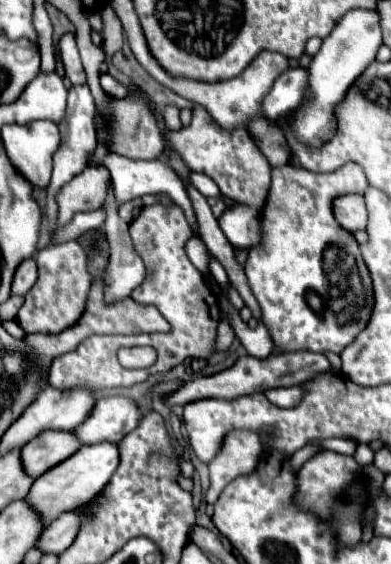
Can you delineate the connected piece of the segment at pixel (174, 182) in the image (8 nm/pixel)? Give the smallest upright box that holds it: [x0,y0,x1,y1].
[104,153,196,231]

